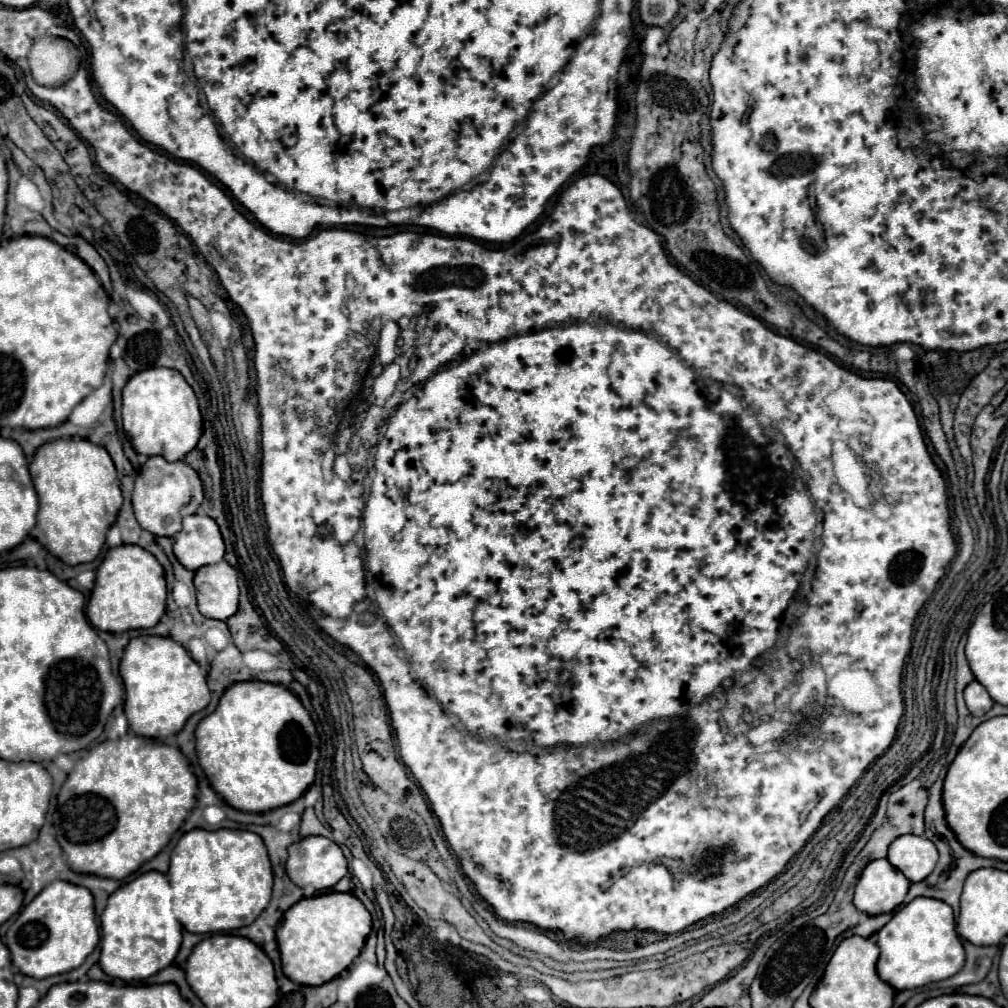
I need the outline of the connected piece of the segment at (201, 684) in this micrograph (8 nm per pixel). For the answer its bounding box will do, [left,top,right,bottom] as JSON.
[121,636,211,740]

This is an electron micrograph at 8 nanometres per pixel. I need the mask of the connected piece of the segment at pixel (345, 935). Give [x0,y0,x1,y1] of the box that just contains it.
[277,892,371,986]

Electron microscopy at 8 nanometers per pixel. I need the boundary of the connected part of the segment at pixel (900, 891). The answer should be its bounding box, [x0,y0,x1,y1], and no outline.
[853,860,909,916]

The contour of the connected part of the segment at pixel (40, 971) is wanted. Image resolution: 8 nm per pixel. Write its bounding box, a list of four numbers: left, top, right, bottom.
[5,880,99,980]

